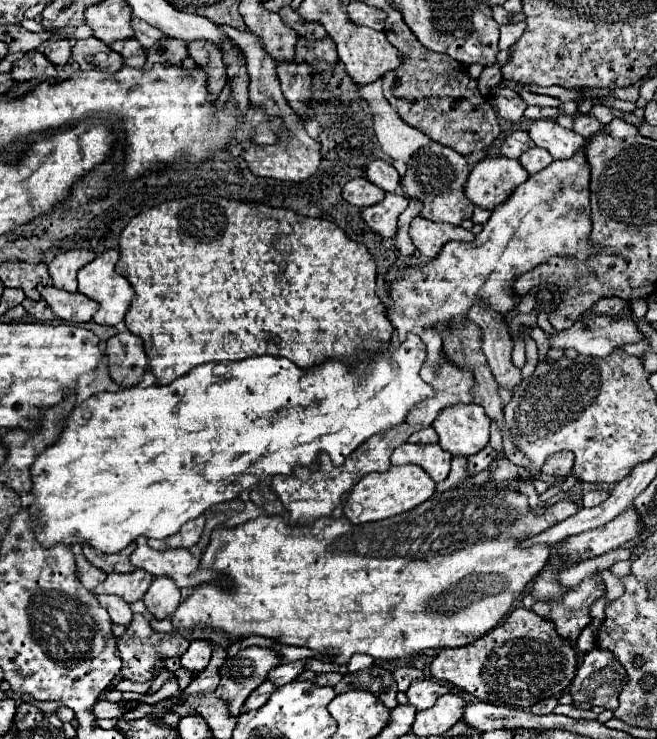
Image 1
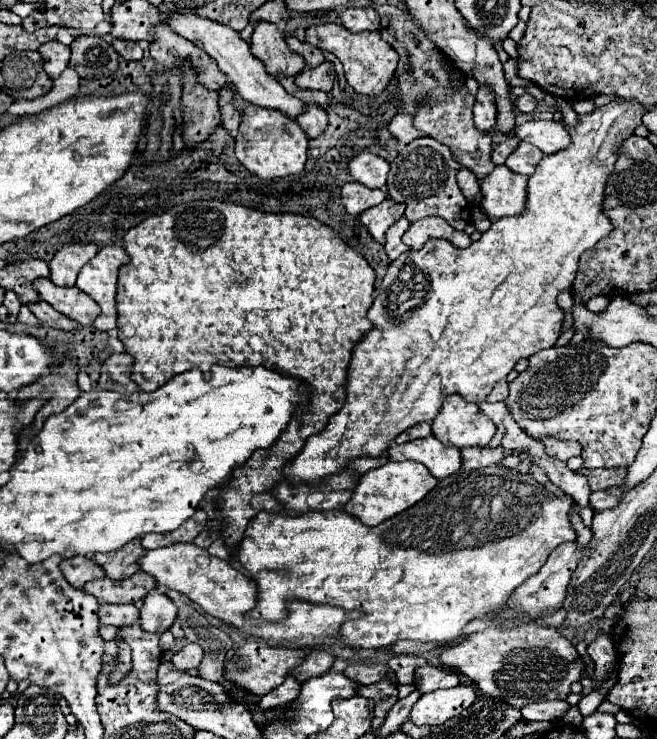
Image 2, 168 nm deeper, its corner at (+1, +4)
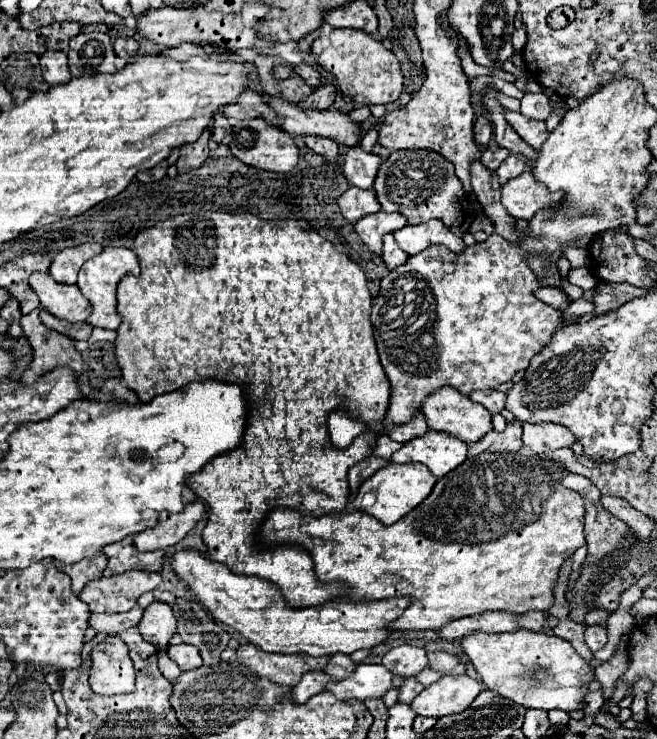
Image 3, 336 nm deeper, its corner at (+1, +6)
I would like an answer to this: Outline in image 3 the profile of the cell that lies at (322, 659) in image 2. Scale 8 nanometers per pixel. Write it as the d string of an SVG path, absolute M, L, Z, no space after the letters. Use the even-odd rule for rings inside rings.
M337 653L337 655L331 655L329 657L329 667L325 667L325 673L327 675L333 675L335 679L347 679L353 671L355 671L357 663L351 661L349 655L343 655L343 653Z

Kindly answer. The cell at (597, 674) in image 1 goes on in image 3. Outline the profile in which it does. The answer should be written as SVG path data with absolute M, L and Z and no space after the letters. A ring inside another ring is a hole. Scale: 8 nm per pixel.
M593 625L593 627L585 627L585 643L591 651L601 649L607 643L607 629L601 625Z

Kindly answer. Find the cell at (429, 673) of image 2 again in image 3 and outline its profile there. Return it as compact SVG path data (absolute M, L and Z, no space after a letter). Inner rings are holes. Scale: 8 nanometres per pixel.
M429 651L429 667L443 673L443 675L459 675L465 671L463 663L459 661L459 657L445 653L445 651Z

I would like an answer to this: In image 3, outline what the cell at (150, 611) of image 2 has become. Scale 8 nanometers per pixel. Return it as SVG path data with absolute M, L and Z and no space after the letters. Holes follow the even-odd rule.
M155 601L145 609L145 615L141 623L137 625L139 633L143 635L145 641L155 645L157 649L167 649L169 639L177 631L177 619L171 611L171 605Z

